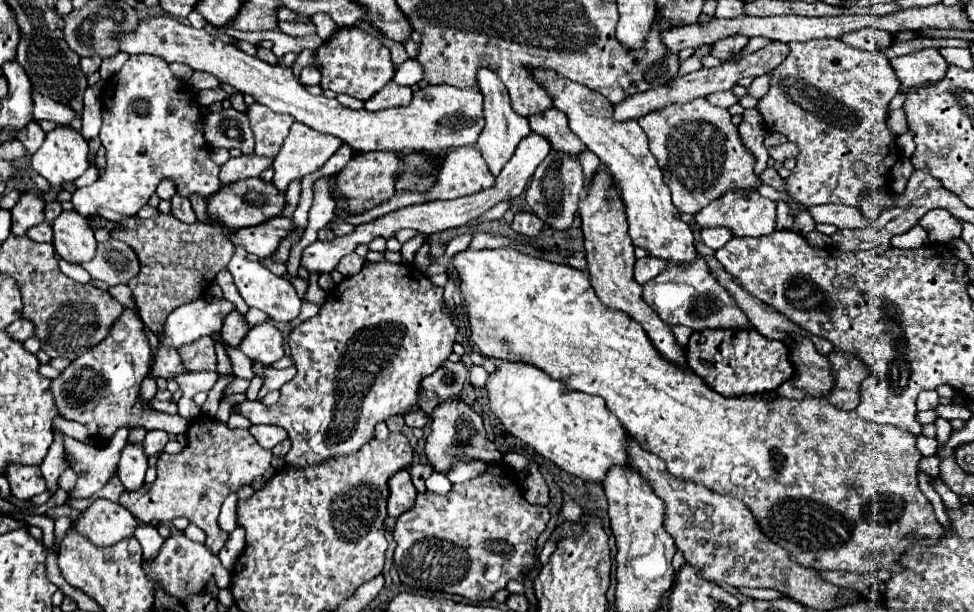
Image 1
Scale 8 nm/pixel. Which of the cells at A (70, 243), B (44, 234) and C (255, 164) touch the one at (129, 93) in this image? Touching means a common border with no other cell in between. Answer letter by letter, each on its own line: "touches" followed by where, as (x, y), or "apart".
A: touches (81, 214)
B: apart
C: touches (218, 175)

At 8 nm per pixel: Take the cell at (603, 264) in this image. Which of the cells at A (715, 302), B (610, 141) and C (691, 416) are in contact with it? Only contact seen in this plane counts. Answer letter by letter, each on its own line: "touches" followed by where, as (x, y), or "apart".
A: touches (653, 309)
B: touches (623, 202)
C: touches (634, 320)

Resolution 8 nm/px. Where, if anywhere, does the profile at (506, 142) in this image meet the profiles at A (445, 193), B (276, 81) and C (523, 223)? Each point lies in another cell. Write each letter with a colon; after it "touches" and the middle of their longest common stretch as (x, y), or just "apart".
A: touches (484, 160)
B: touches (482, 112)
C: apart

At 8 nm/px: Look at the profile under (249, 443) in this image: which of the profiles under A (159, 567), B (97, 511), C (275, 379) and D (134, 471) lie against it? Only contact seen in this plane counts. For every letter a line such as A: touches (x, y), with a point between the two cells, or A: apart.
A: touches (209, 550)
B: touches (129, 511)
C: apart
D: touches (135, 490)

